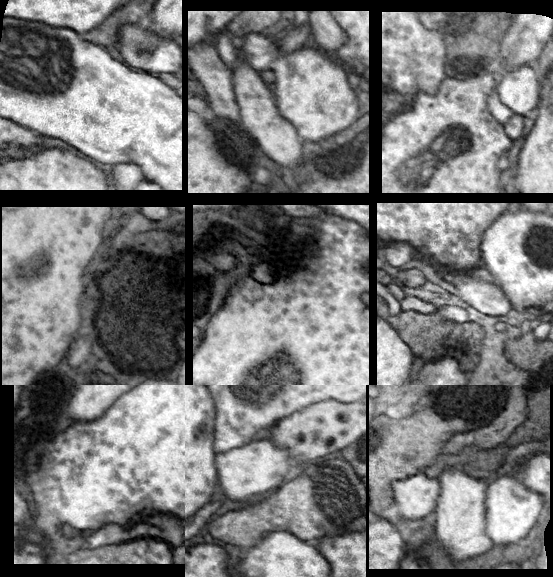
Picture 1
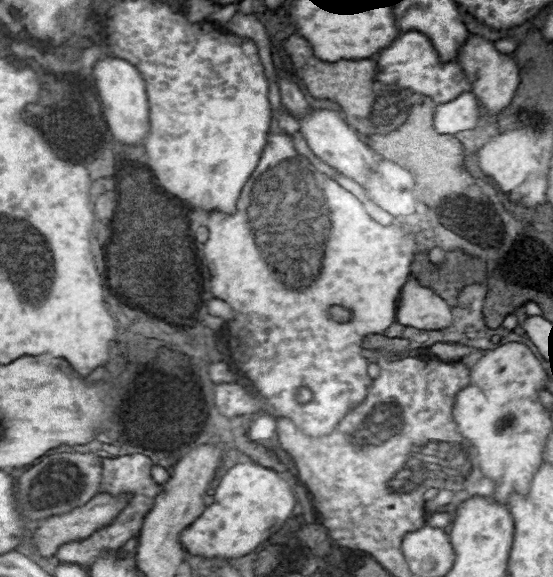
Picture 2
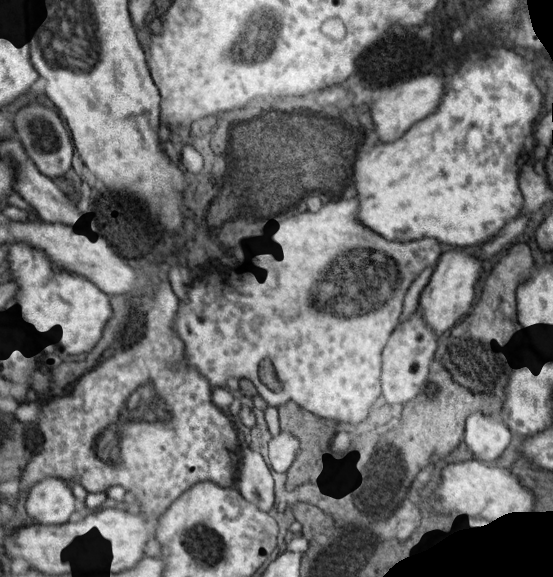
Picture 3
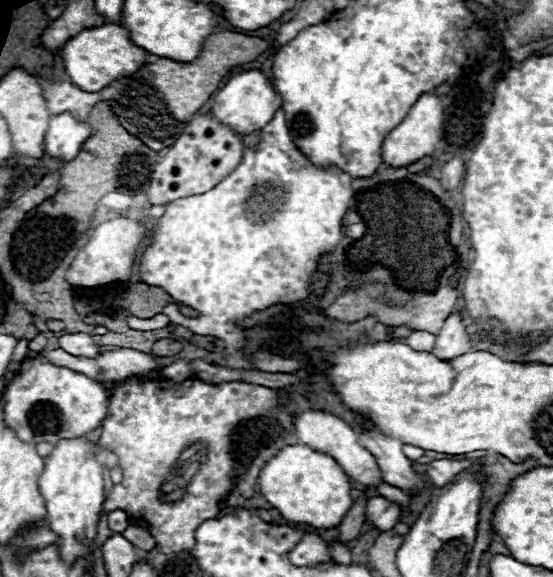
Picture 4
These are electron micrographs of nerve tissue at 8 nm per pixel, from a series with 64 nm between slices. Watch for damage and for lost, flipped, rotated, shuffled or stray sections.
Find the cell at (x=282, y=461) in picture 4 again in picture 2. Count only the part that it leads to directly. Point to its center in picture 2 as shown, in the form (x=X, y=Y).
(x=250, y=502)

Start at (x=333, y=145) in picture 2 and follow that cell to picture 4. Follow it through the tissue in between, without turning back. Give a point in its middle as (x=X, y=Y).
(x=248, y=102)

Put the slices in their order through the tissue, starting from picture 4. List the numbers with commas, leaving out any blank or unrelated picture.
4, 1, 3, 2

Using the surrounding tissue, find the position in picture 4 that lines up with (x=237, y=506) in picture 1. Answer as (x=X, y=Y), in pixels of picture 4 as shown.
(x=245, y=70)

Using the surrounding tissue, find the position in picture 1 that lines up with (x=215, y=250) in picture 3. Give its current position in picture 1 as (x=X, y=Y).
(x=251, y=237)

